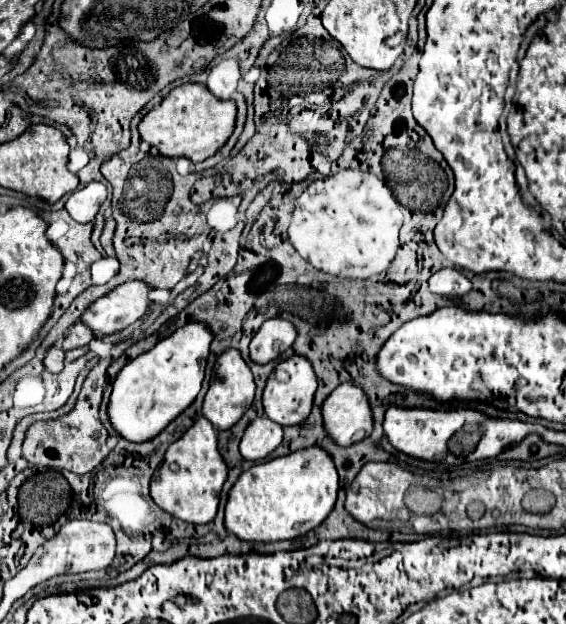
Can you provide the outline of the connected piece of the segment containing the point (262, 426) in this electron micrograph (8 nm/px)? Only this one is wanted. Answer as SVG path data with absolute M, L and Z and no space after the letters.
M259 416L245 428L239 450L245 460L263 460L281 444L281 440L283 426L277 426L277 422Z

